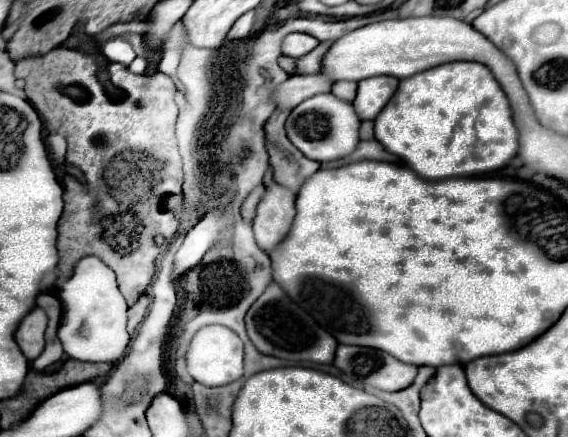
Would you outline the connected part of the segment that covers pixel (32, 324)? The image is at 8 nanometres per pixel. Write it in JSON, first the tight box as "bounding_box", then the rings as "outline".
{"bounding_box":[16,307,48,361],"outline":[[[34,307],[32,313],[28,313],[28,317],[24,317],[24,321],[20,323],[18,331],[16,331],[16,343],[20,345],[22,353],[34,361],[42,351],[44,351],[44,331],[48,325],[48,317],[40,307]]]}

